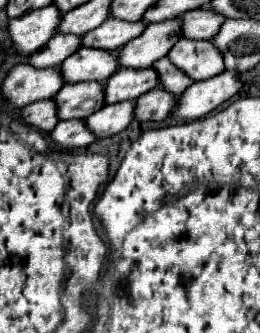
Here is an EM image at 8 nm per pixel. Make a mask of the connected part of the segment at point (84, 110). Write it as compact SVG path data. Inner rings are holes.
M77 82L65 84L53 96L59 118L89 118L93 112L105 106L105 84L103 82Z

